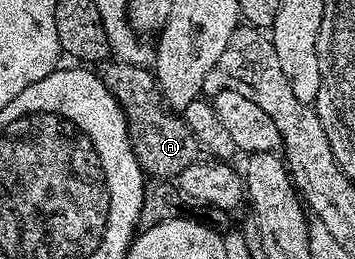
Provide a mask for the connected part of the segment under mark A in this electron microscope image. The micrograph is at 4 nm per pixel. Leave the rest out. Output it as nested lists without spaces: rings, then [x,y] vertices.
[[[109,61],[100,68],[99,74],[103,85],[107,85],[123,109],[125,123],[129,126],[129,140],[133,142],[133,154],[137,156],[146,176],[173,181],[179,173],[183,173],[183,169],[187,169],[187,165],[202,158],[203,152],[199,141],[195,141],[195,133],[187,129],[180,114],[166,107],[157,76],[149,67]]]

